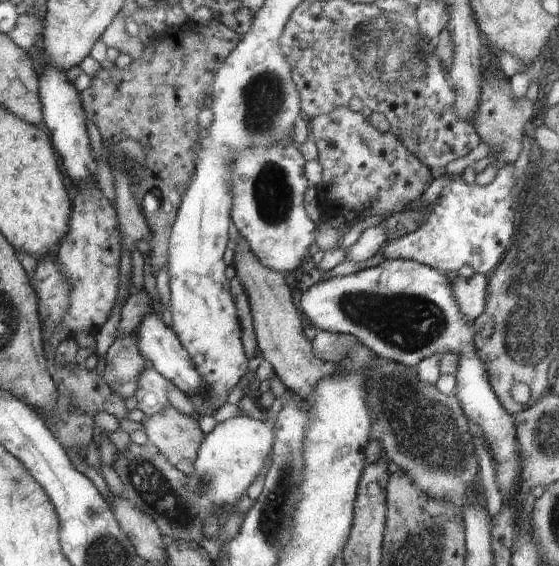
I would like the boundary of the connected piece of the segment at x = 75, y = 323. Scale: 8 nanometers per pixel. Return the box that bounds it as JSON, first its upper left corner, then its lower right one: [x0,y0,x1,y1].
[55,185,119,336]

